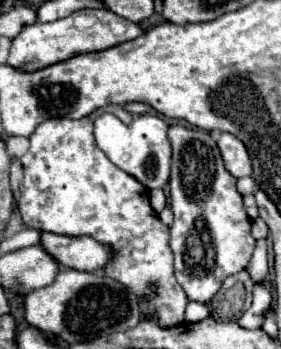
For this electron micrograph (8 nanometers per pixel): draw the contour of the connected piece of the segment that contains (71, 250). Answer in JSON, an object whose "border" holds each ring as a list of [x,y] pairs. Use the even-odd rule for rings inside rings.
{"border":[[[40,233],[40,245],[56,259],[56,263],[76,271],[98,271],[112,257],[108,245],[90,237],[64,237],[54,233]]]}

